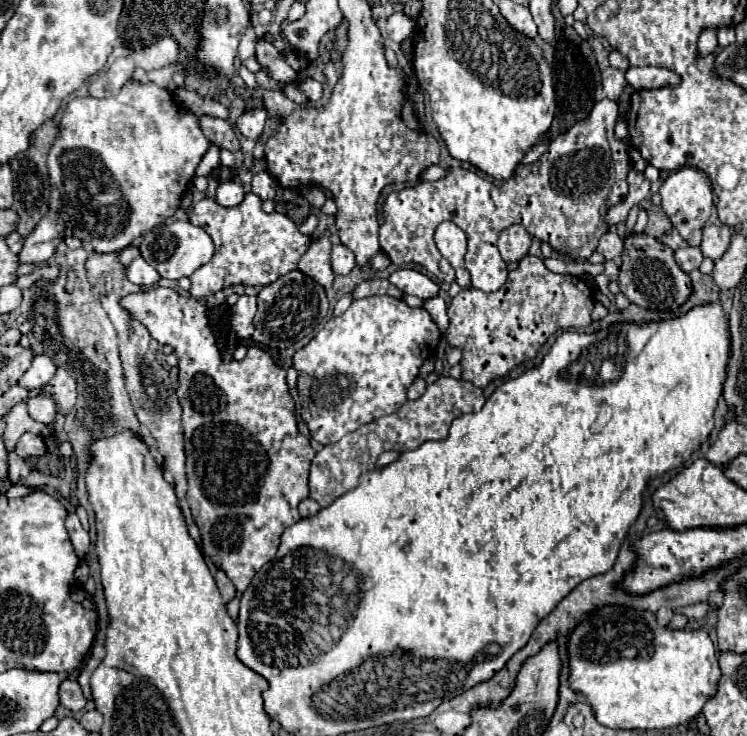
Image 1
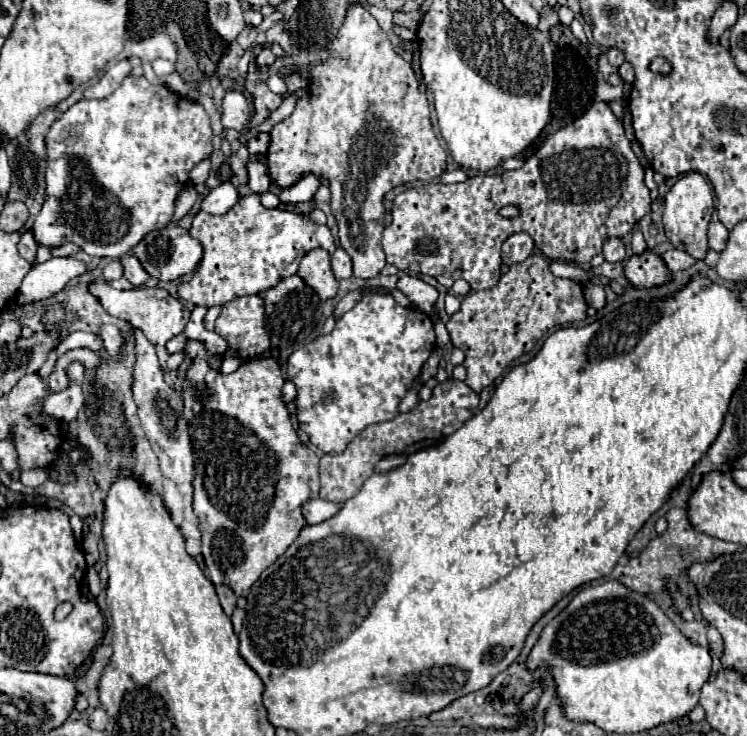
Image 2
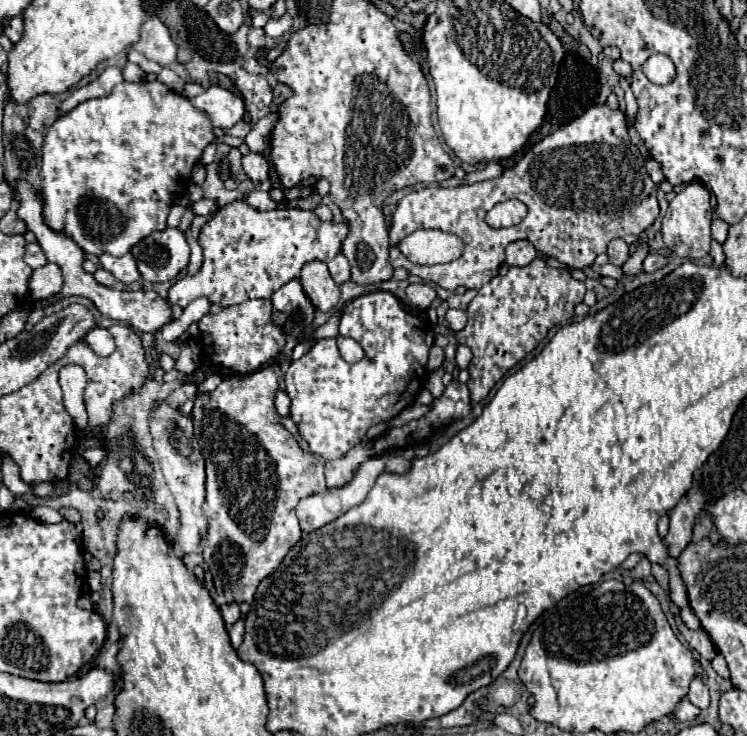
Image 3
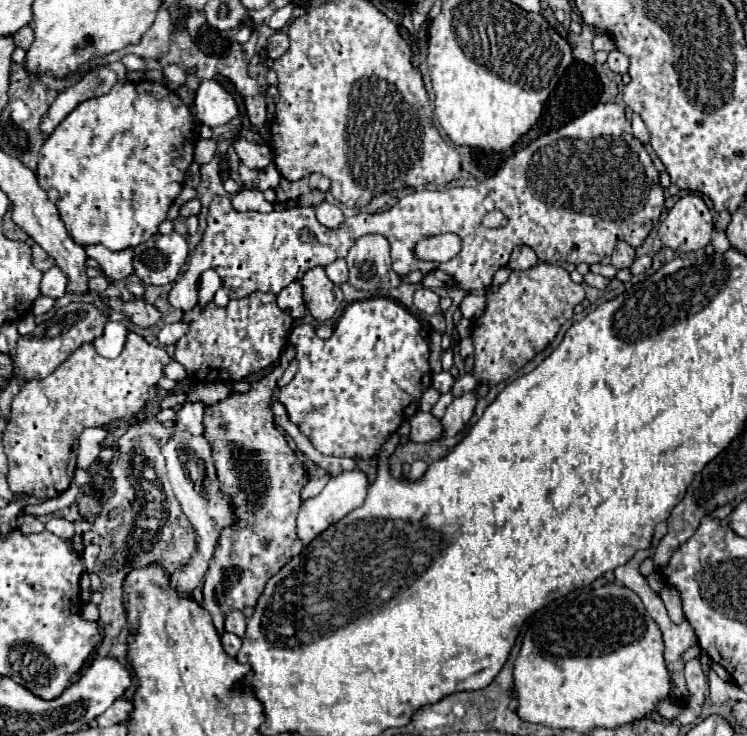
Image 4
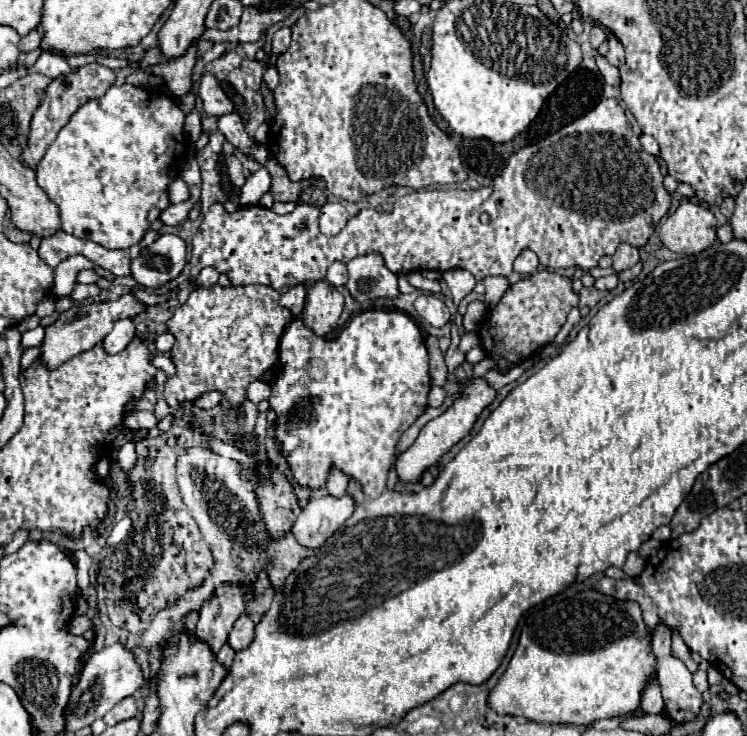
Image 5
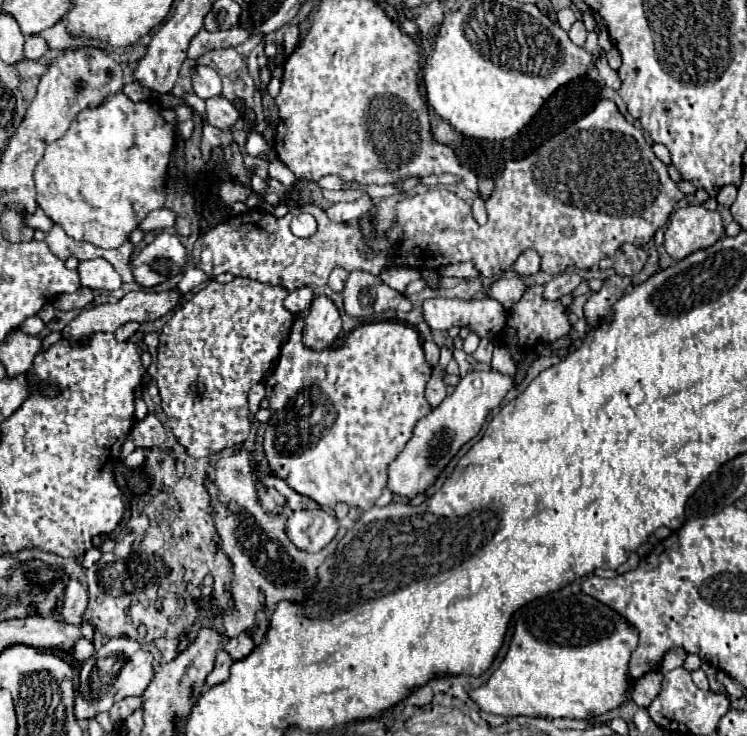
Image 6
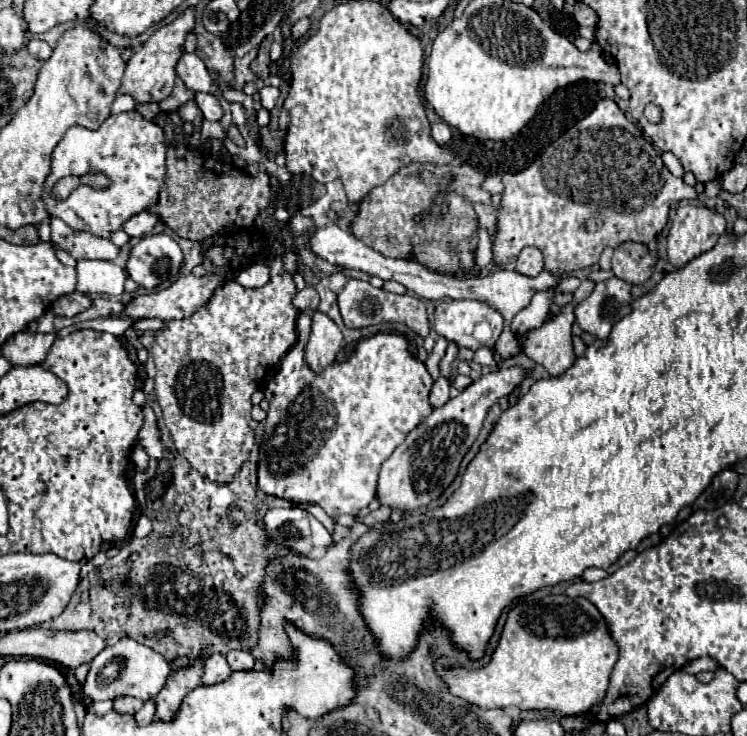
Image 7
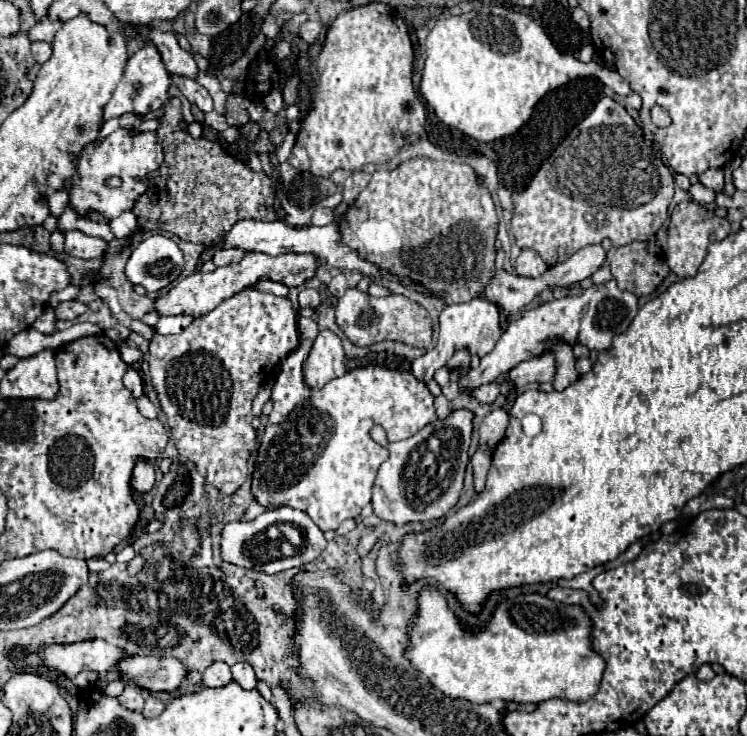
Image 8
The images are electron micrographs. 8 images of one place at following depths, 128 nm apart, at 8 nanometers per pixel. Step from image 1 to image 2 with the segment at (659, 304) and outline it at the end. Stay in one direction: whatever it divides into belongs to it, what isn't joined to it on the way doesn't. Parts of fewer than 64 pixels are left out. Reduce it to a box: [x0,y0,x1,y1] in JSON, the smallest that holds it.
[624,250,670,288]

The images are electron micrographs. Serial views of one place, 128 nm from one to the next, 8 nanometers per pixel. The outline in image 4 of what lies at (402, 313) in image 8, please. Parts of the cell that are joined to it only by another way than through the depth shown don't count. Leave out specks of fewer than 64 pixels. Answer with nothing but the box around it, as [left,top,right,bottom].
[346,236,400,292]

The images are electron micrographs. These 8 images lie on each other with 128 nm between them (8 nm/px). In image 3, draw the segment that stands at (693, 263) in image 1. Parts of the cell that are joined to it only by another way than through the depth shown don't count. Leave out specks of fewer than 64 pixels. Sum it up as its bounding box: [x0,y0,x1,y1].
[642,252,666,272]

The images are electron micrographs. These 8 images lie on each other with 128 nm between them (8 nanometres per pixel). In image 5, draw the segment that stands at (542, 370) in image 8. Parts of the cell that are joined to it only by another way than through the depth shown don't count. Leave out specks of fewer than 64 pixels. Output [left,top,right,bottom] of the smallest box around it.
[396,373,496,484]

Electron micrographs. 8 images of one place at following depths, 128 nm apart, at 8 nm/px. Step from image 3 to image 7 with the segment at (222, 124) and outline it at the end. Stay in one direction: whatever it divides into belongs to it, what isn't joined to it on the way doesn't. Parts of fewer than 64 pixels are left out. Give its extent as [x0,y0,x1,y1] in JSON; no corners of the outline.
[176,52,216,92]

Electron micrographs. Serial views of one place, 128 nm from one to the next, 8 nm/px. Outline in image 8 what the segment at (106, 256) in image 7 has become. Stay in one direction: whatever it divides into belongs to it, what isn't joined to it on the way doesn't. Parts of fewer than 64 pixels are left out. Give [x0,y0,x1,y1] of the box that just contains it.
[48,192,106,260]

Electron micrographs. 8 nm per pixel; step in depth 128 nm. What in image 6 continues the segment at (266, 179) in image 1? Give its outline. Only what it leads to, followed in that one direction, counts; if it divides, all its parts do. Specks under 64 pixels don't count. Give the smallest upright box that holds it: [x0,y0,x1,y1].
[206,96,238,130]

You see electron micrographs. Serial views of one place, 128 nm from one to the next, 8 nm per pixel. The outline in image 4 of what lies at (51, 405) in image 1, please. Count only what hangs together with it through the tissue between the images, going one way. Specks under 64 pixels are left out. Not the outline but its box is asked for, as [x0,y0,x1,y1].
[78,428,108,470]

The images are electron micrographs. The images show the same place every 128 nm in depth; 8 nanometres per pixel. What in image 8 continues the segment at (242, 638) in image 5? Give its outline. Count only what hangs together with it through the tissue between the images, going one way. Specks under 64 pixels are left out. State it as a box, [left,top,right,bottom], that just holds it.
[232,662,256,690]

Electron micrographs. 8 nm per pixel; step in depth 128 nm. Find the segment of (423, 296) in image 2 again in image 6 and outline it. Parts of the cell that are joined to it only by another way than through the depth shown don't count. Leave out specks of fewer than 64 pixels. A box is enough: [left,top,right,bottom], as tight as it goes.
[424,298,506,338]

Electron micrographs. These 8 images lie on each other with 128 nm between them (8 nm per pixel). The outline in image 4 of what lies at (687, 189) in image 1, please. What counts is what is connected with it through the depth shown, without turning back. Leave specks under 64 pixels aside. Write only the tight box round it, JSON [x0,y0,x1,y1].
[658,194,714,254]

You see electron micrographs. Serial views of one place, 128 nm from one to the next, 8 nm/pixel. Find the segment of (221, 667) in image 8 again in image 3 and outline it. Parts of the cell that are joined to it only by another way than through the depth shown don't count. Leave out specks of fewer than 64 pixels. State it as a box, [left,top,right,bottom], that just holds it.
[230,618,244,648]

